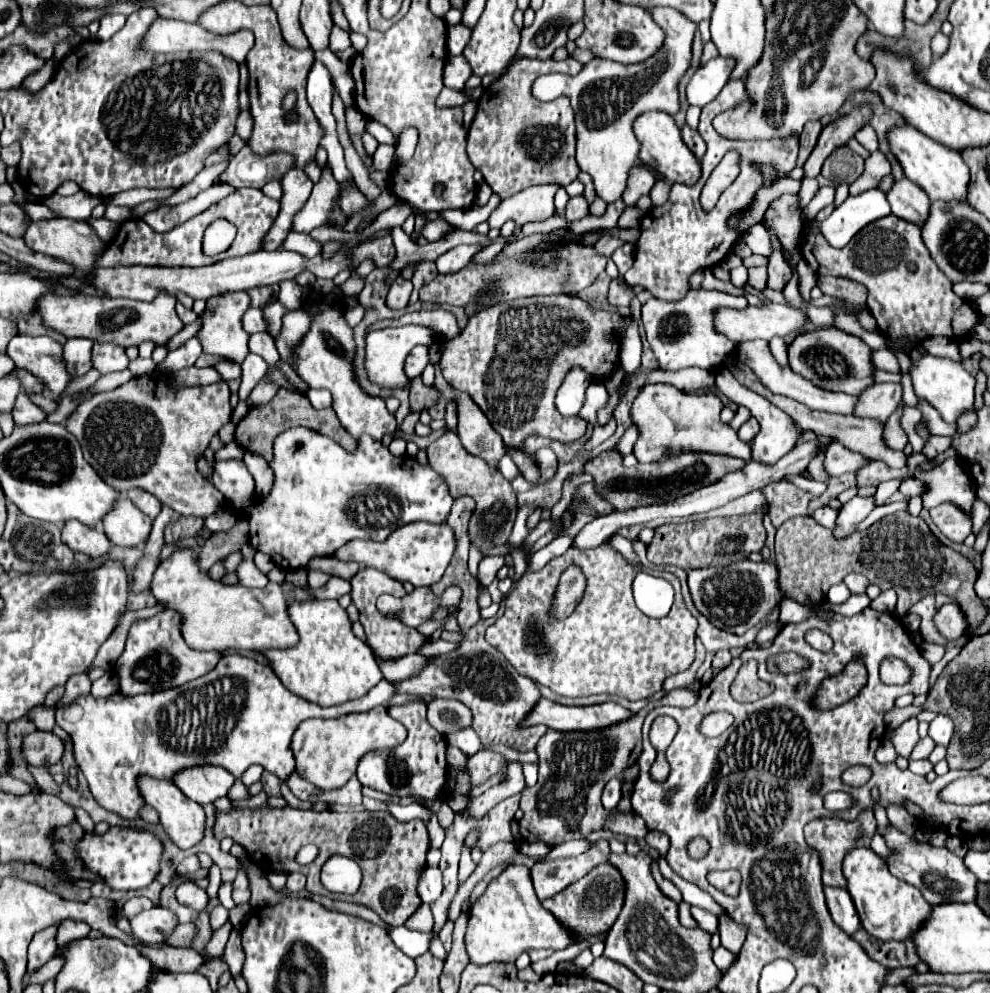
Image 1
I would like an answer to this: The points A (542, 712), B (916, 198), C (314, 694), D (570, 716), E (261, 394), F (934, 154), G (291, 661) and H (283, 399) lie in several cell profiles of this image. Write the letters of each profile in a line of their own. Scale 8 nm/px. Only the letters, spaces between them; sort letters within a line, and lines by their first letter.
A D
B
C G
E
F
H

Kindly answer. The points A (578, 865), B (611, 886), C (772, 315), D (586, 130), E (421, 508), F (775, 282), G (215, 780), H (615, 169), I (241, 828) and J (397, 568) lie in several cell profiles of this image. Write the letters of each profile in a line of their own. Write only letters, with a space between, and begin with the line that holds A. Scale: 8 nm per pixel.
A
B
C
D H
E
F
G
I
J

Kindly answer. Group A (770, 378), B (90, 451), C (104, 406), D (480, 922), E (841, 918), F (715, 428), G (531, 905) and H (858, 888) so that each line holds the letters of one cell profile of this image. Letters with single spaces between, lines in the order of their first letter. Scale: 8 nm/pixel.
A
B C
D G
E
F
H

